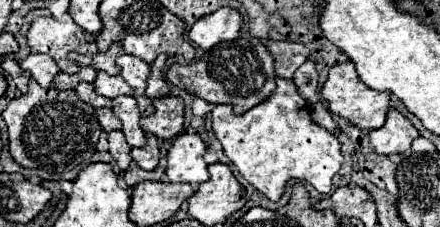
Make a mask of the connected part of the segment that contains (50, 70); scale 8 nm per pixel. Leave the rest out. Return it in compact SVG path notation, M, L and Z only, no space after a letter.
M31 53L27 59L21 61L21 67L25 67L25 71L29 71L33 79L45 89L51 87L53 77L59 73L57 63L49 55L41 55L41 53Z

